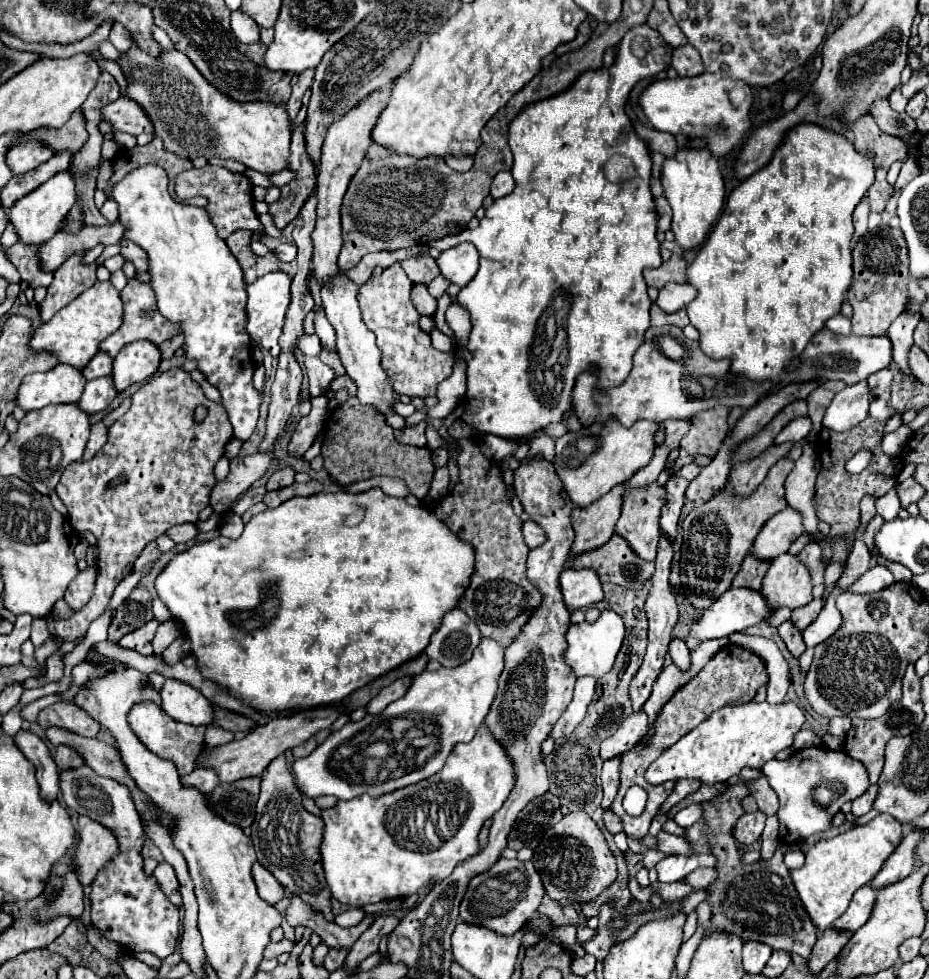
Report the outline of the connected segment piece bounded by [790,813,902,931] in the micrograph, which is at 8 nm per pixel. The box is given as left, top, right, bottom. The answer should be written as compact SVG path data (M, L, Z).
M888 813L876 815L866 825L854 825L852 829L832 837L818 841L808 853L806 863L800 869L790 871L796 891L816 923L818 931L824 931L832 927L832 921L848 909L852 895L862 885L870 883L872 877L882 869L884 861L896 851L896 847L902 841L902 825L894 817L888 817Z

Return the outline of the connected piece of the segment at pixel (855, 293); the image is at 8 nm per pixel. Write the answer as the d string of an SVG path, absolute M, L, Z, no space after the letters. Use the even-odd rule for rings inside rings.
M878 227L868 231L854 243L854 279L848 291L848 303L854 309L854 335L884 335L888 325L906 309L908 303L908 245L904 233L894 227Z

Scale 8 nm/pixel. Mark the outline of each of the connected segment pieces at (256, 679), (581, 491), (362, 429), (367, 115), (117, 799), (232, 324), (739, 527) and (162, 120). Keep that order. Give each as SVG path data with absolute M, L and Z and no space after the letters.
M370 489L356 495L349 492L320 492L310 497L292 497L276 509L266 509L264 513L254 515L238 539L220 535L174 555L174 559L156 577L156 593L168 607L172 619L182 625L184 635L190 639L190 651L196 659L196 667L206 679L218 683L228 691L228 695L240 699L246 707L262 715L280 715L288 711L300 713L318 705L342 701L372 679L418 657L428 647L430 635L440 625L442 615L456 607L458 597L468 587L472 571L474 549L468 549L466 543L450 533L446 525L432 515L432 511L412 507L406 503L406 499L390 497L382 489Z
M616 421L584 427L576 433L568 431L556 439L554 469L560 477L564 491L576 507L588 507L604 497L614 485L628 481L652 457L654 433L660 425L652 421L636 421L630 429Z
M356 397L344 401L326 419L326 441L322 445L322 457L324 469L340 485L352 485L374 475L390 475L404 479L410 495L420 501L430 493L430 483L436 471L432 451L428 447L412 447L396 441L394 429L384 421L384 417L380 417L380 413L376 413L376 409L370 405L360 405Z
M392 81L384 85L384 89L376 89L376 93L368 95L360 105L352 107L340 121L336 121L326 135L326 141L322 145L322 159L318 169L318 221L316 229L312 233L314 243L314 257L312 267L314 275L320 283L326 283L330 277L336 275L336 259L342 249L342 227L340 227L340 205L342 197L346 193L346 187L352 179L352 175L360 169L360 163L372 143L372 125L376 125L376 117L380 117L380 109L388 105L388 89L392 89Z
M88 765L60 773L60 791L66 807L112 829L122 849L122 853L116 855L92 883L92 923L108 939L118 941L126 949L150 951L160 959L168 957L174 951L180 935L180 913L178 907L172 905L160 891L156 879L144 875L142 871L140 851L144 845L144 829L130 791L118 781L100 777L94 769L88 769Z
M144 165L130 171L122 181L112 185L112 195L118 203L120 217L124 225L124 239L134 241L148 253L148 265L152 275L152 287L158 297L160 313L170 321L182 321L180 331L184 333L184 349L188 359L196 359L200 371L206 379L218 387L222 393L222 405L228 411L230 423L234 427L234 437L246 441L260 417L262 393L253 385L254 359L250 357L250 337L246 333L246 319L238 319L238 309L246 307L246 281L238 267L236 257L230 253L224 239L218 237L216 225L212 223L206 207L196 207L188 203L178 203L168 193L168 173L160 165Z
M780 459L770 467L766 479L748 499L732 499L728 497L728 493L722 493L720 497L712 497L686 515L682 523L684 541L680 557L680 583L692 607L696 607L698 611L710 609L712 603L716 603L716 599L732 587L732 577L736 577L744 557L750 553L752 541L756 539L762 525L774 513L788 507L784 497L784 481L792 467L794 461Z
M134 45L118 63L124 75L128 71L132 73L128 97L140 103L148 113L156 127L156 135L162 137L168 151L186 159L196 159L200 155L206 159L236 159L266 175L288 169L292 131L288 113L282 105L260 101L238 103L228 99L204 81L200 71L180 51L166 51L164 57L154 59Z

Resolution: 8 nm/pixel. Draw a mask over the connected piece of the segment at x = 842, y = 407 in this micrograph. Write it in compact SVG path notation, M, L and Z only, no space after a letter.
M858 381L842 389L822 419L822 427L832 431L848 431L868 417L868 381Z

